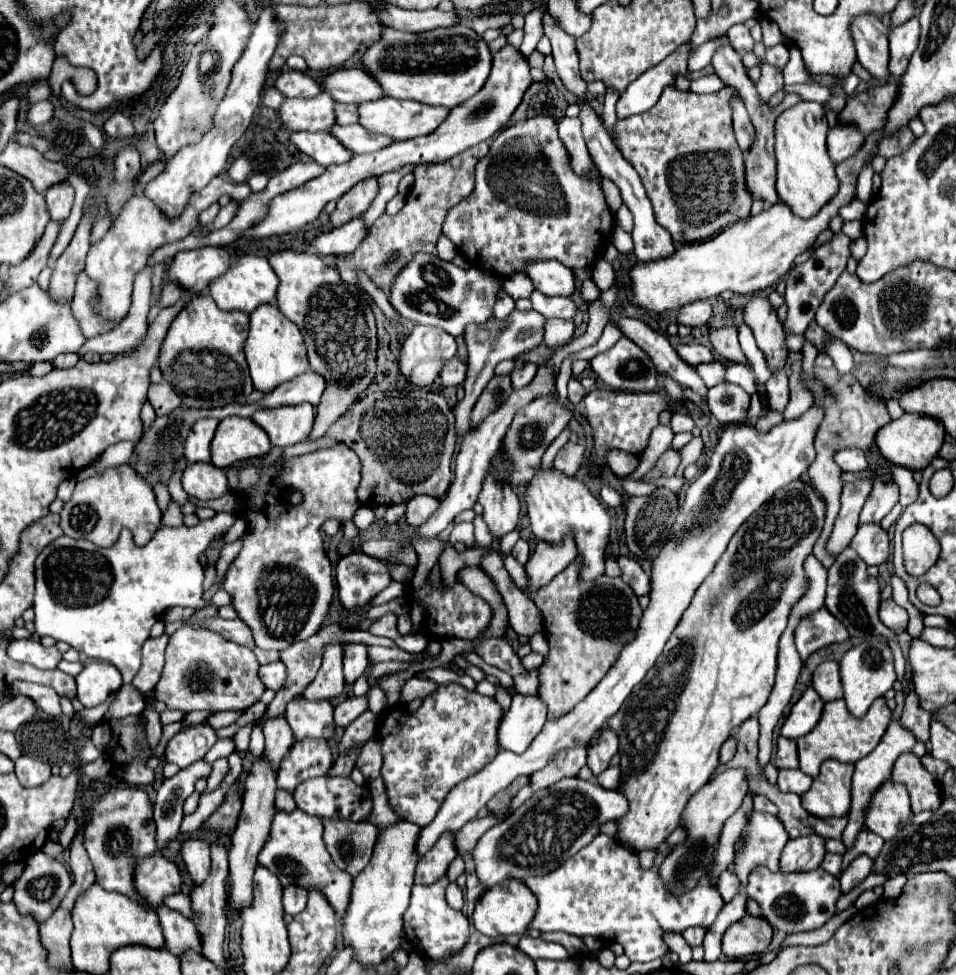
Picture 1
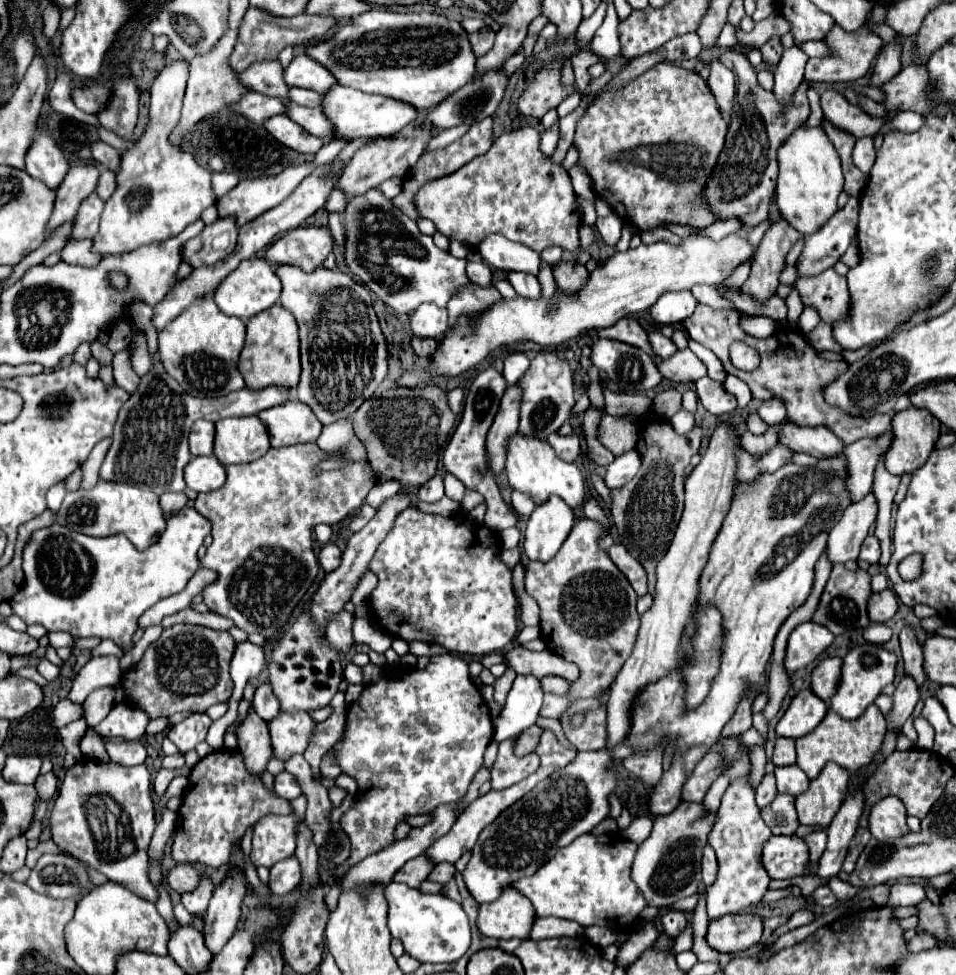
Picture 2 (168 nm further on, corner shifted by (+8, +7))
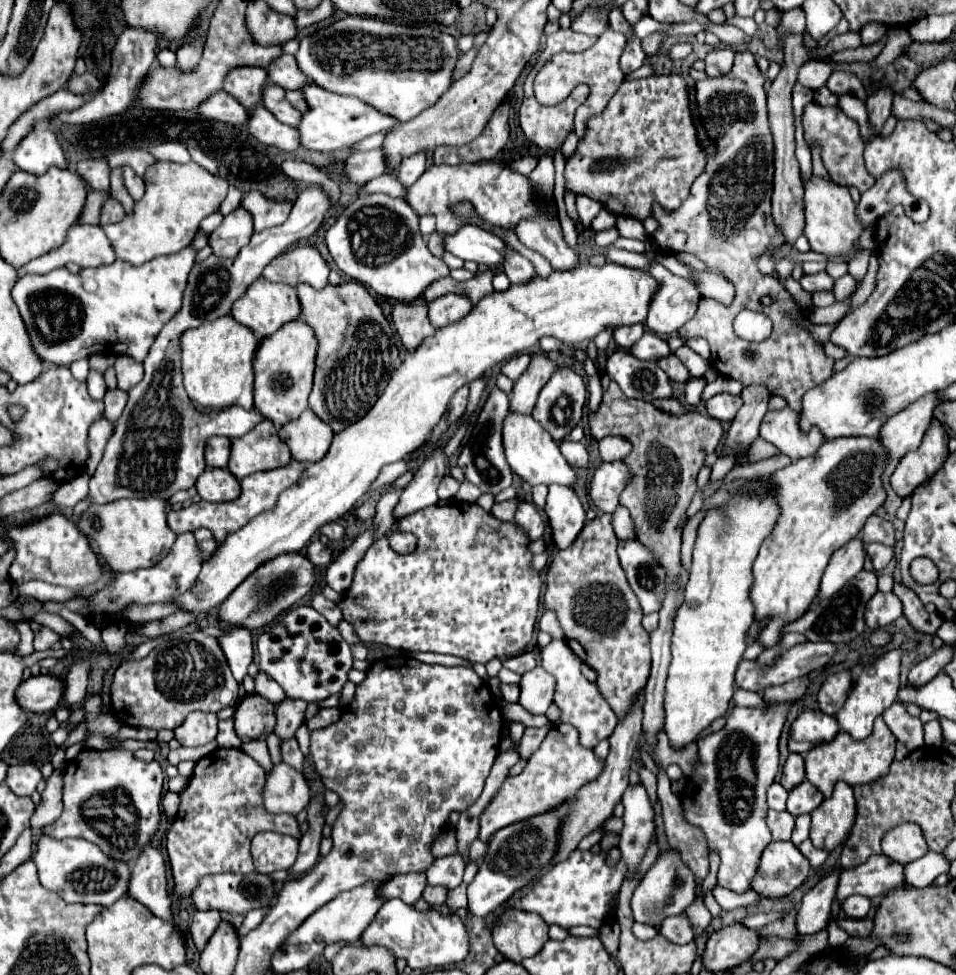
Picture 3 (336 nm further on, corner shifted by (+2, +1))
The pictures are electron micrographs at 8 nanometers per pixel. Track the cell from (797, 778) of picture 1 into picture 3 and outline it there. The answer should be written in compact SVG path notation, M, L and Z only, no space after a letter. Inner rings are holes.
M803 781L797 789L789 791L787 799L787 811L791 815L801 815L801 813L811 813L817 809L823 801L823 793L819 793L809 781Z

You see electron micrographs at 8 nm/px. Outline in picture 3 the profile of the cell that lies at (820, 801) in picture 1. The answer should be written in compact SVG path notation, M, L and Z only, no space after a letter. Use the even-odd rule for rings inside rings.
M837 783L829 799L811 813L811 843L831 853L843 847L855 823L855 797L847 783Z

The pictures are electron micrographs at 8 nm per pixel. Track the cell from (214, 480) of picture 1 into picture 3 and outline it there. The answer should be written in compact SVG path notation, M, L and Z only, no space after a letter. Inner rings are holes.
M205 469L205 473L197 479L197 493L205 501L221 503L221 501L233 501L241 495L239 481L227 471L227 469Z

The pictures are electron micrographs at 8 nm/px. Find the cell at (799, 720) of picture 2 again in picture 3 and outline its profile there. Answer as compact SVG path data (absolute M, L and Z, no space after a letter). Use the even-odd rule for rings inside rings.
M803 711L789 731L789 751L805 755L817 745L829 743L839 733L837 719L821 711Z

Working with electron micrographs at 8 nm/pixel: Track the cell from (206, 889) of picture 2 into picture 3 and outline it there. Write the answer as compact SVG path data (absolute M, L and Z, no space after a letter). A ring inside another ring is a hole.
M197 911L193 921L191 921L191 927L189 927L189 933L191 933L191 939L195 943L195 949L201 953L207 945L207 941L211 939L211 935L215 933L215 929L219 927L221 919L219 919L219 913L205 913L205 911Z

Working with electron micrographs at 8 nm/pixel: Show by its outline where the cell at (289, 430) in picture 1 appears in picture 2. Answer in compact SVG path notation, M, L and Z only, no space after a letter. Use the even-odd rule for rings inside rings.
M287 401L285 405L277 405L277 407L271 407L267 411L261 411L259 419L261 419L261 423L267 427L267 431L271 435L269 437L271 439L271 447L283 447L283 445L315 441L319 437L321 429L323 429L323 425L313 415L313 411L301 401Z

